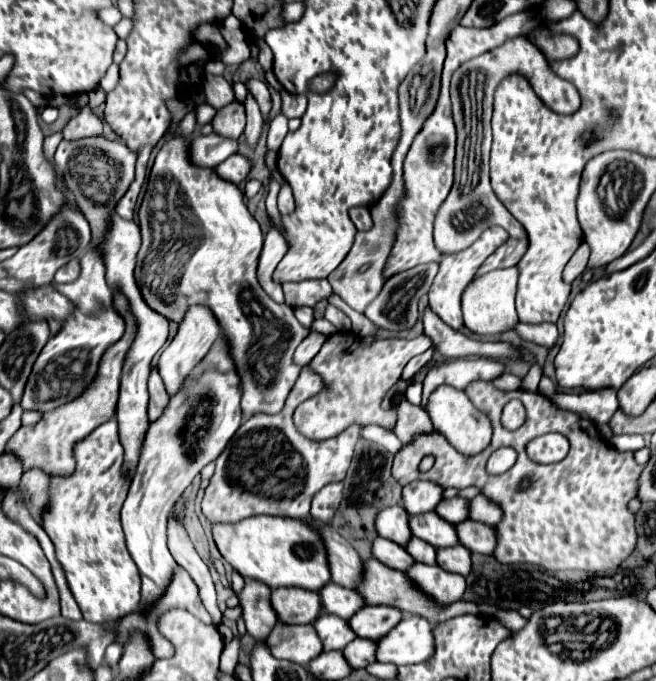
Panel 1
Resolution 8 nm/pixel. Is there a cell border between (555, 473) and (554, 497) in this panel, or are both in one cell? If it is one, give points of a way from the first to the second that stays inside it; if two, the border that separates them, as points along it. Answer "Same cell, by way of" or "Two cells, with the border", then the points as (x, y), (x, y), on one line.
Same cell, by way of (552, 494)

